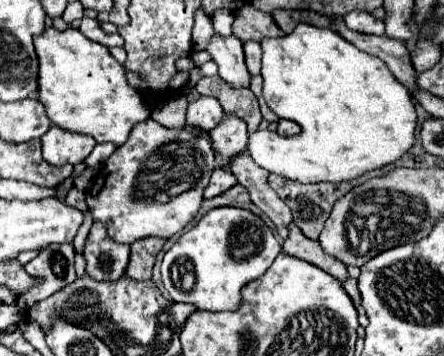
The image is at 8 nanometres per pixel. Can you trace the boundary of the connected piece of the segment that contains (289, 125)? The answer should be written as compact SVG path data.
M279 120L277 132L279 132L281 136L297 136L297 134L301 132L301 128L299 128L299 124L295 124L295 122L291 122L291 120Z

